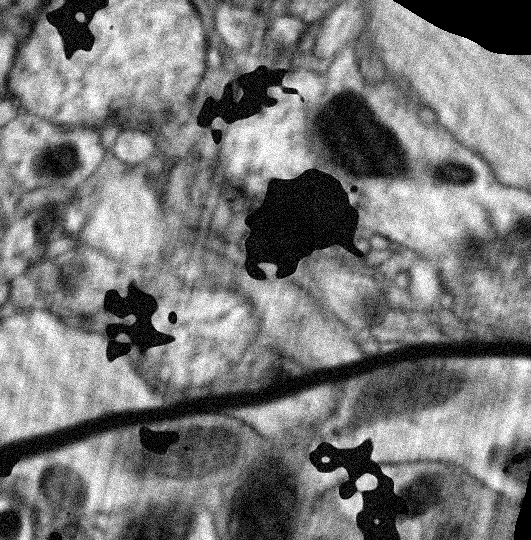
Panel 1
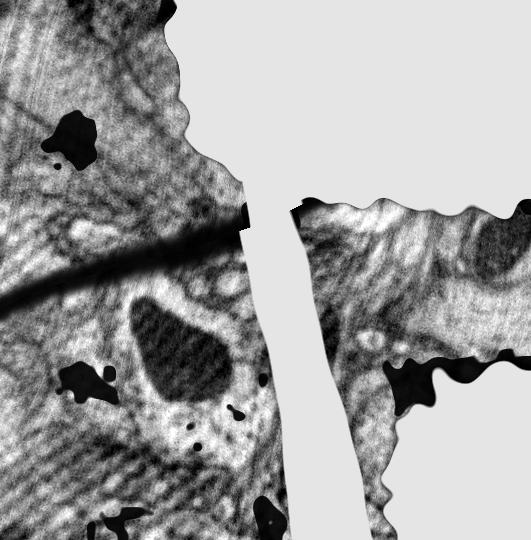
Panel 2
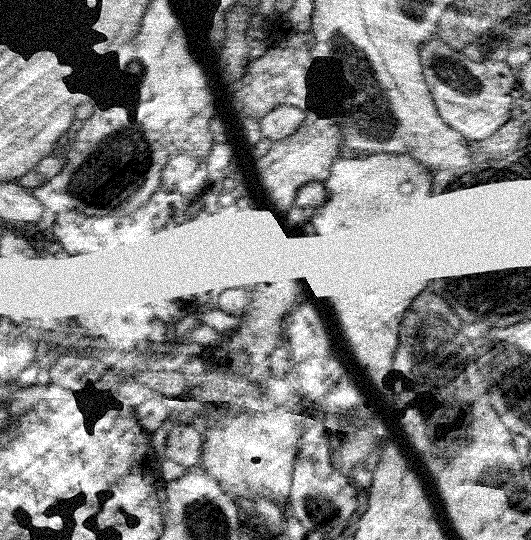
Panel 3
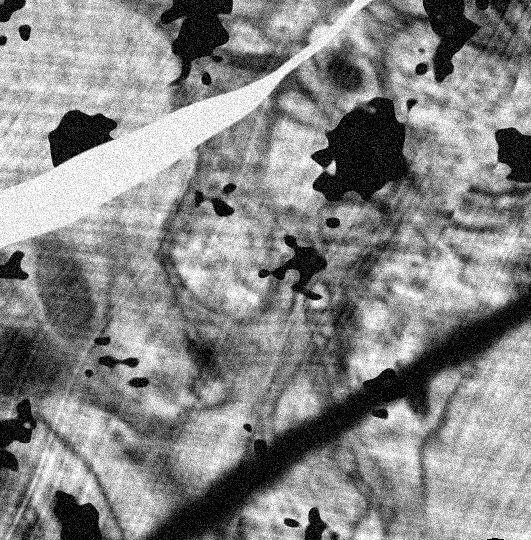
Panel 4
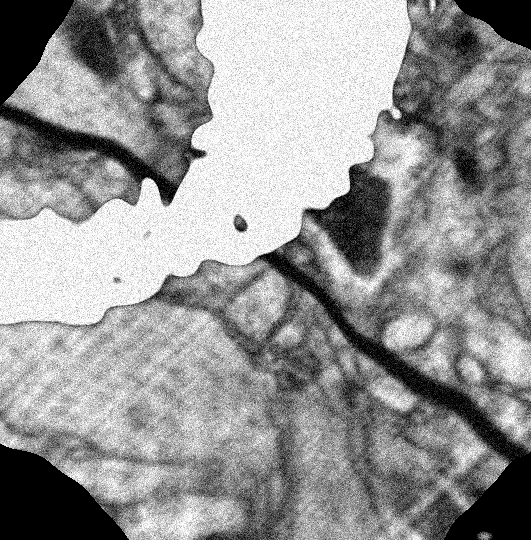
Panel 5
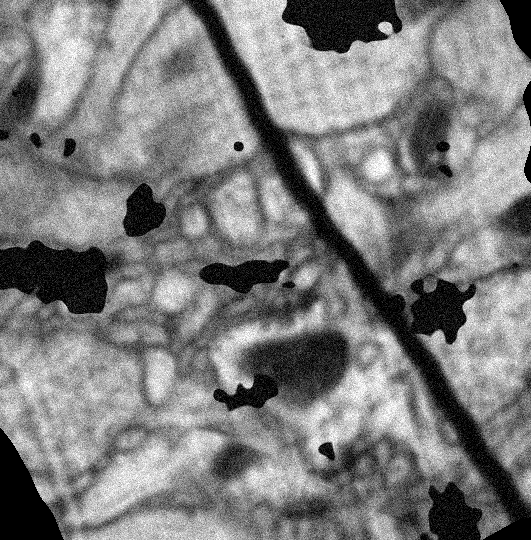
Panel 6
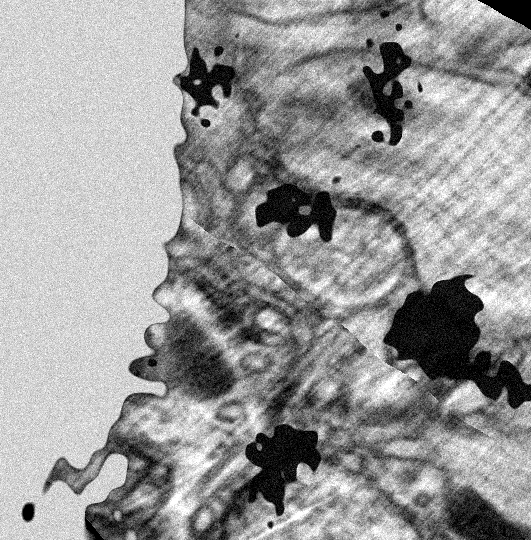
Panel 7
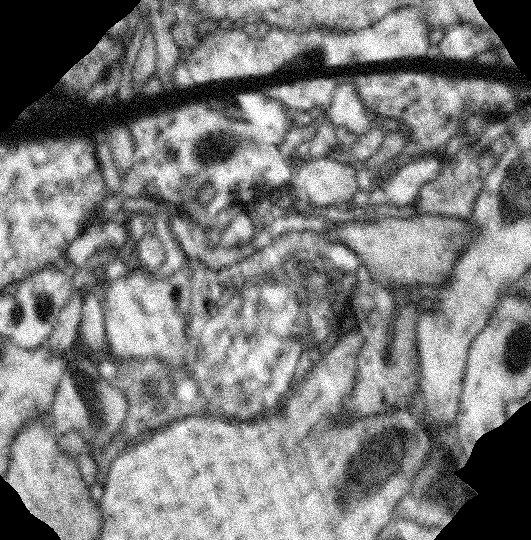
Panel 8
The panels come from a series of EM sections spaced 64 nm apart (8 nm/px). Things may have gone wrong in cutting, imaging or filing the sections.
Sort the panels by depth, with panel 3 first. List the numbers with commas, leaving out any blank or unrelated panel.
3, 1, 4, 8, 7, 6, 5, 2

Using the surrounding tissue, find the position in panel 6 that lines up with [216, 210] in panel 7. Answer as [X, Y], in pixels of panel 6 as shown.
[210, 257]

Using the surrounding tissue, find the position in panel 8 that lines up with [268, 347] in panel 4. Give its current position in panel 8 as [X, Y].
[305, 261]

